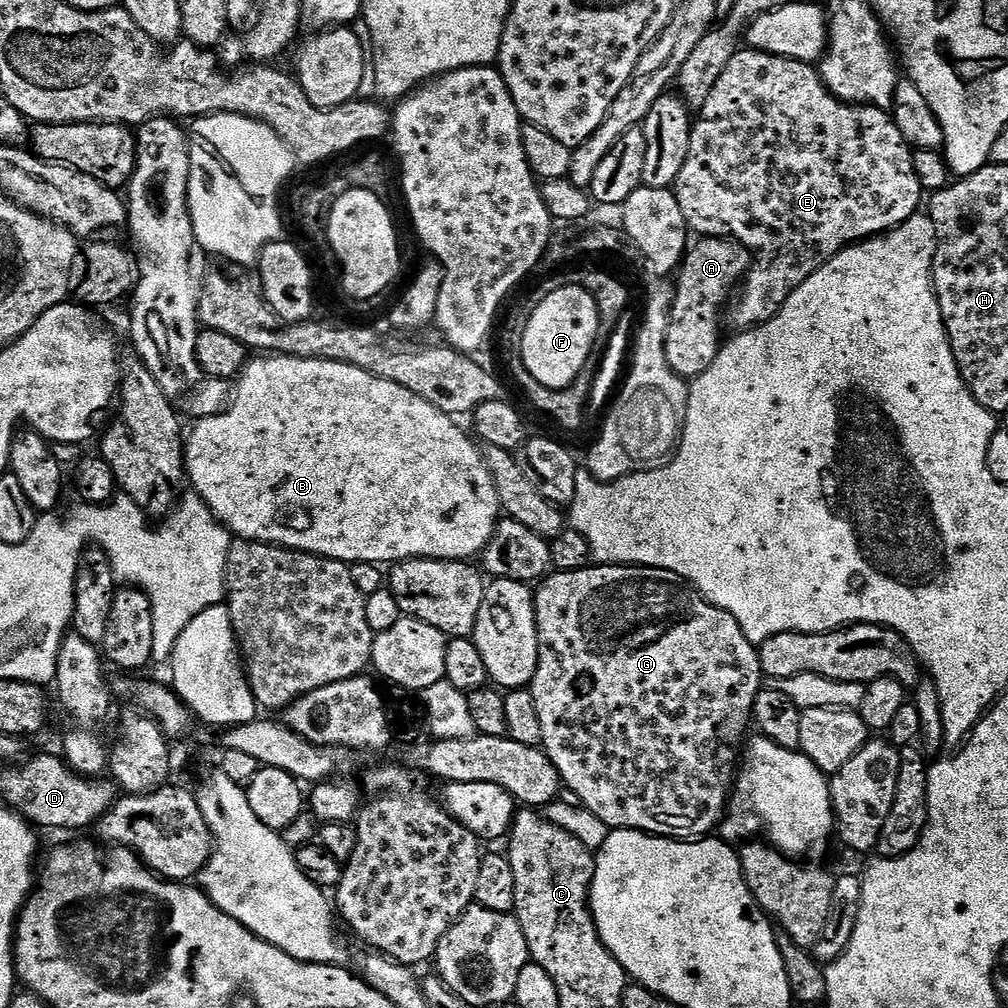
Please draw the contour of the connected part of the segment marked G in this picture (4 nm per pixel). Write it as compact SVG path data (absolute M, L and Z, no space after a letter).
M596 564L587 568L579 568L573 572L553 571L551 574L545 576L543 580L539 581L534 595L536 598L536 629L538 630L538 666L530 685L530 691L538 710L538 722L542 722L542 738L544 739L542 747L546 755L550 758L550 762L554 762L563 787L567 791L569 788L577 796L573 797L583 807L589 808L598 818L602 818L602 822L609 830L614 828L634 828L637 832L650 832L654 836L667 836L669 840L695 840L707 837L711 833L708 831L716 823L717 827L725 815L726 805L729 803L730 793L734 788L734 777L738 772L738 757L741 755L742 745L749 735L748 724L750 728L750 725L753 723L752 711L754 710L754 702L758 698L758 694L762 691L762 683L760 684L760 680L762 681L760 654L757 645L746 638L742 626L738 626L738 622L732 615L726 610L714 607L699 592L693 590L687 580L684 580L681 576L674 574L670 570L625 566L623 564Z

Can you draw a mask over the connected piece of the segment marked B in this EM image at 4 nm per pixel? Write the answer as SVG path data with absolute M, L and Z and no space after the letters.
M268 354L264 360L255 360L255 358L247 361L246 367L238 380L238 391L235 393L235 403L241 404L244 409L240 412L240 424L244 428L256 428L260 424L260 420L264 423L264 440L223 440L222 437L216 436L216 432L212 428L196 428L192 432L192 437L187 437L186 447L184 449L184 466L186 469L187 479L193 484L195 493L206 502L208 509L216 515L217 520L232 533L233 537L241 540L257 540L263 544L276 544L280 548L293 548L299 552L309 552L315 556L325 556L331 560L341 560L343 564L378 564L381 566L391 566L402 560L463 560L471 561L471 556L479 557L483 553L485 546L490 542L490 538L496 533L496 526L502 516L500 506L500 495L496 489L496 483L492 477L492 472L488 468L487 459L478 449L472 445L473 437L463 432L459 428L457 421L453 417L447 416L442 410L438 410L430 402L426 402L418 394L414 394L410 390L406 390L402 386L398 386L389 380L378 378L374 374L370 374L361 368L355 368L349 364L342 362L334 362L333 360L307 360L306 358L298 358L291 354Z

